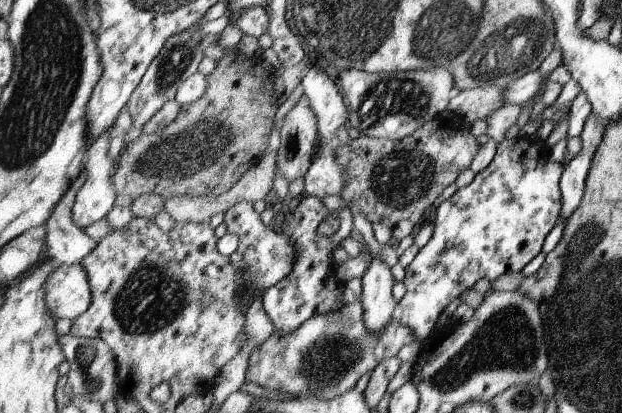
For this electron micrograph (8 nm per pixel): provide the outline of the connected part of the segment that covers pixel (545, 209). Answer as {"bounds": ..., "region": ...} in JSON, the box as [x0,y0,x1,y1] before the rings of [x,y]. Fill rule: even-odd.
{"bounds":[392,134,565,343],"region":[[[537,134],[530,137],[517,136],[516,138],[503,139],[496,146],[496,155],[491,163],[485,169],[478,172],[470,184],[458,188],[450,199],[446,199],[439,205],[437,212],[435,212],[435,220],[432,223],[433,234],[431,239],[423,248],[419,249],[413,261],[406,267],[406,273],[403,279],[406,292],[400,302],[397,303],[392,314],[393,321],[399,322],[404,327],[410,328],[411,332],[414,332],[414,336],[417,337],[415,341],[422,343],[435,332],[435,322],[437,322],[437,318],[441,316],[441,312],[443,312],[455,298],[461,296],[461,292],[473,289],[473,285],[478,280],[481,280],[481,278],[487,278],[492,287],[494,280],[499,278],[501,274],[521,272],[525,264],[531,262],[531,260],[541,252],[545,237],[553,230],[553,227],[559,221],[562,208],[561,178],[565,168],[560,162],[553,162],[553,160],[551,160],[550,149],[551,148],[547,146],[545,141],[542,141]]]}

